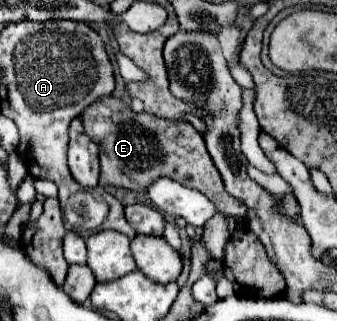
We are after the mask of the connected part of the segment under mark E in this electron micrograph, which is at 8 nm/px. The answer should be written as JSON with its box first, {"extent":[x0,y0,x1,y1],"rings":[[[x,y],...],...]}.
{"extent":[80,97,246,217],"rings":[[[104,97],[88,105],[82,111],[80,121],[86,133],[100,147],[100,185],[116,185],[140,191],[146,189],[152,179],[170,177],[208,195],[216,203],[218,213],[228,217],[246,215],[246,203],[224,191],[220,173],[206,151],[204,137],[190,123],[160,119],[148,113],[132,113],[130,107],[114,97]]]}

